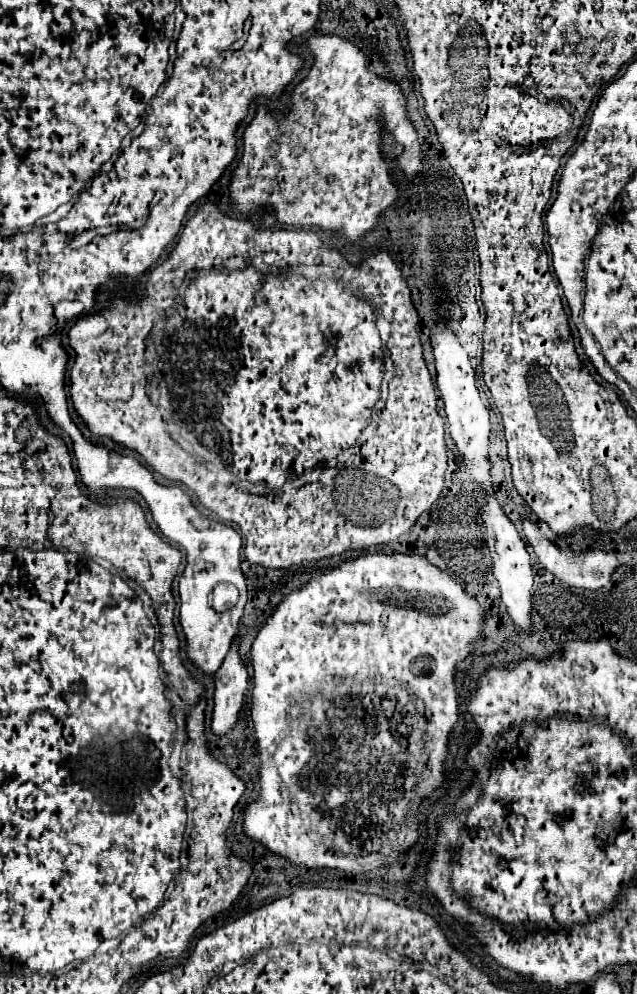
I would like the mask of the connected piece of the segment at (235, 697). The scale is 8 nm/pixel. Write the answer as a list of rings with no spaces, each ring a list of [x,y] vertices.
[[[239,640],[233,642],[231,652],[227,654],[221,670],[215,674],[215,708],[213,708],[213,722],[211,730],[215,736],[225,736],[233,730],[239,710],[245,702],[247,692],[247,670],[243,660],[237,654]]]

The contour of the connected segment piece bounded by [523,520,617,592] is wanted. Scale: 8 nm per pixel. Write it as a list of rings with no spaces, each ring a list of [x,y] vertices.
[[[523,520],[523,534],[527,544],[531,544],[535,556],[539,558],[541,566],[547,568],[551,574],[555,574],[563,584],[573,586],[573,588],[581,588],[581,590],[589,590],[589,592],[597,592],[601,588],[605,588],[611,582],[613,572],[617,570],[617,560],[615,556],[601,552],[601,550],[587,550],[587,552],[571,552],[571,550],[561,550],[557,548],[553,542],[545,540],[543,536],[533,536],[533,524],[529,520]]]

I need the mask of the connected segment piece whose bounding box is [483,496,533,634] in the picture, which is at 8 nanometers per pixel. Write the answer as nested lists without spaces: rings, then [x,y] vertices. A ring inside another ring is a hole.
[[[487,496],[483,502],[483,520],[487,524],[485,534],[489,534],[489,552],[493,558],[493,574],[501,588],[501,600],[507,606],[507,612],[513,618],[513,622],[519,624],[525,634],[531,634],[531,586],[533,586],[531,556],[529,556],[525,542],[521,540],[517,528],[503,514],[501,506],[497,504],[497,500],[493,496]],[[495,538],[499,538],[499,544],[495,544]]]

